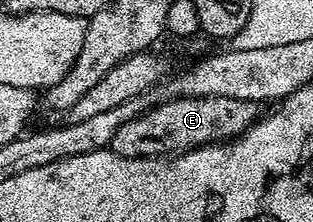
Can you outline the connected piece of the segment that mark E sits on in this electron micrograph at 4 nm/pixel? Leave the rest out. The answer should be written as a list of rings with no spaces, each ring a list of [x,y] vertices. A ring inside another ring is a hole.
[[[182,96],[117,126],[117,134],[113,134],[109,147],[122,156],[165,156],[188,152],[190,148],[235,139],[255,123],[260,112],[260,105],[241,98]]]

